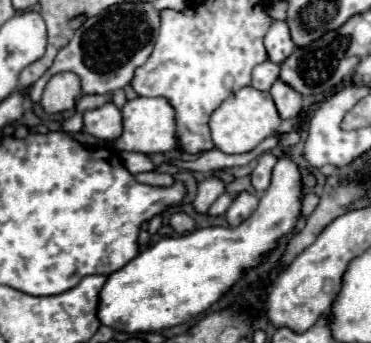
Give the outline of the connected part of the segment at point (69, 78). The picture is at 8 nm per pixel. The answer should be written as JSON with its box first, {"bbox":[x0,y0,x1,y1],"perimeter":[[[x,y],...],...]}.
{"bbox":[41,72,81,114],"perimeter":[[[61,72],[47,82],[41,96],[41,108],[49,114],[73,110],[79,98],[81,98],[79,76],[75,76],[73,72]]]}

